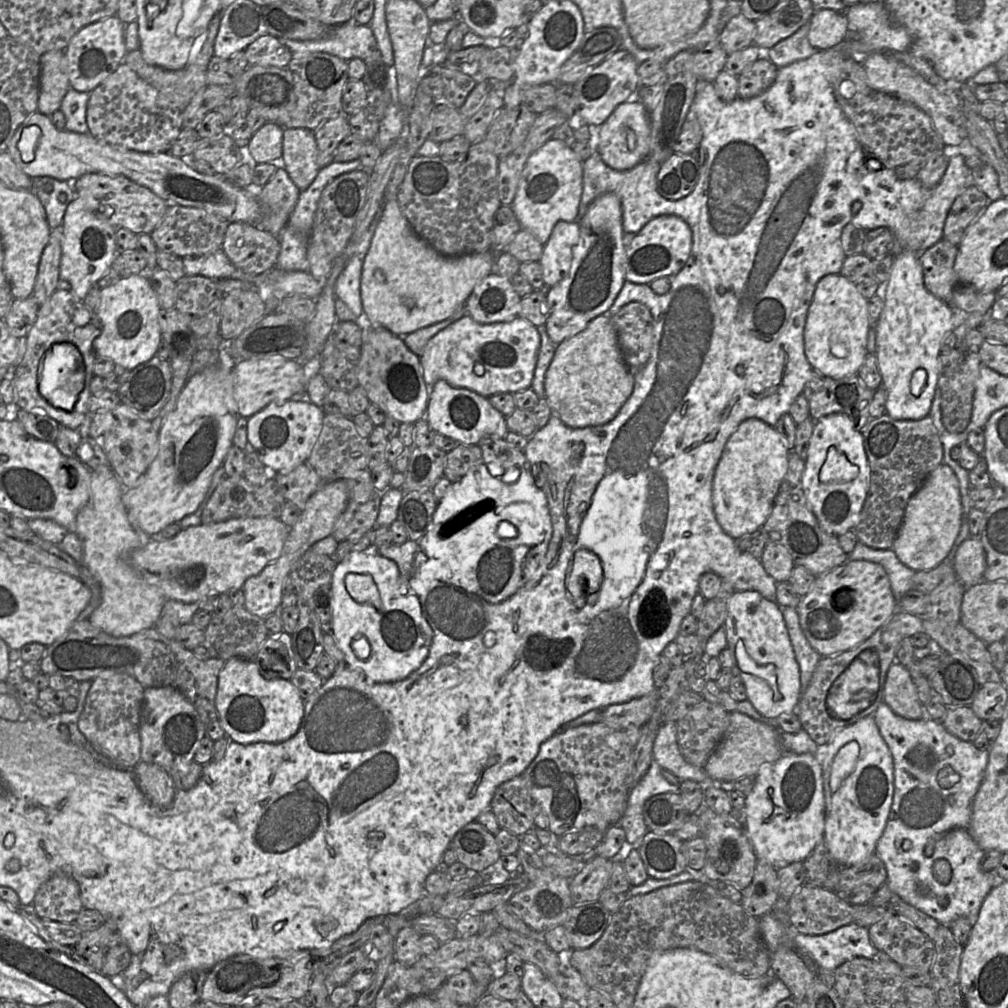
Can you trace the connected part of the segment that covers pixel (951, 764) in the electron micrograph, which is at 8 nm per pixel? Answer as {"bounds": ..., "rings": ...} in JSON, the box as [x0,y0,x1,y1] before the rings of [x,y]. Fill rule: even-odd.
{"bounds":[873,702,997,926],"rings":[[[885,702],[880,703],[873,717],[894,764],[893,801],[886,827],[875,850],[887,871],[886,884],[891,892],[940,924],[950,926],[957,918],[965,917],[973,925],[983,901],[997,884],[995,873],[983,871],[981,862],[985,851],[969,831],[972,802],[984,779],[989,751],[978,749],[972,742],[952,735],[940,721],[902,718]],[[941,897],[948,898],[947,906],[939,904]]]}

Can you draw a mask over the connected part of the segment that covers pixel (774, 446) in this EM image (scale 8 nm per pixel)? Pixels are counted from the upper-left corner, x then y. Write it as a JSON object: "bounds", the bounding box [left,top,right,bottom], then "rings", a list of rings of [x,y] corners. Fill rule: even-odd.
{"bounds":[712,419,789,539],"rings":[[[761,419],[742,421],[724,445],[712,483],[712,506],[721,528],[733,539],[758,531],[769,517],[774,499],[788,470],[789,448],[774,426]]]}

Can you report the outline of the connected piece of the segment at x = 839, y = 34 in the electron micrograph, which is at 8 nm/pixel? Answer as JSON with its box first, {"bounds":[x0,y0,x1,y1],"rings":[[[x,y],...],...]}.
{"bounds":[808,9,847,51],"rings":[[[821,9],[809,21],[808,40],[818,51],[830,49],[841,44],[847,36],[847,17],[845,12]]]}

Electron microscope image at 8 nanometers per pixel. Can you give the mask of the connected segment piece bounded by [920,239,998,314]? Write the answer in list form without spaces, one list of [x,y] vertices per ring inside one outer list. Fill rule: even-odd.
[[[943,239],[921,253],[920,262],[926,289],[950,307],[958,308],[968,313],[986,314],[991,312],[992,306],[998,298],[995,292],[979,292],[970,286],[959,285],[954,271],[954,262],[957,253],[958,246]]]

